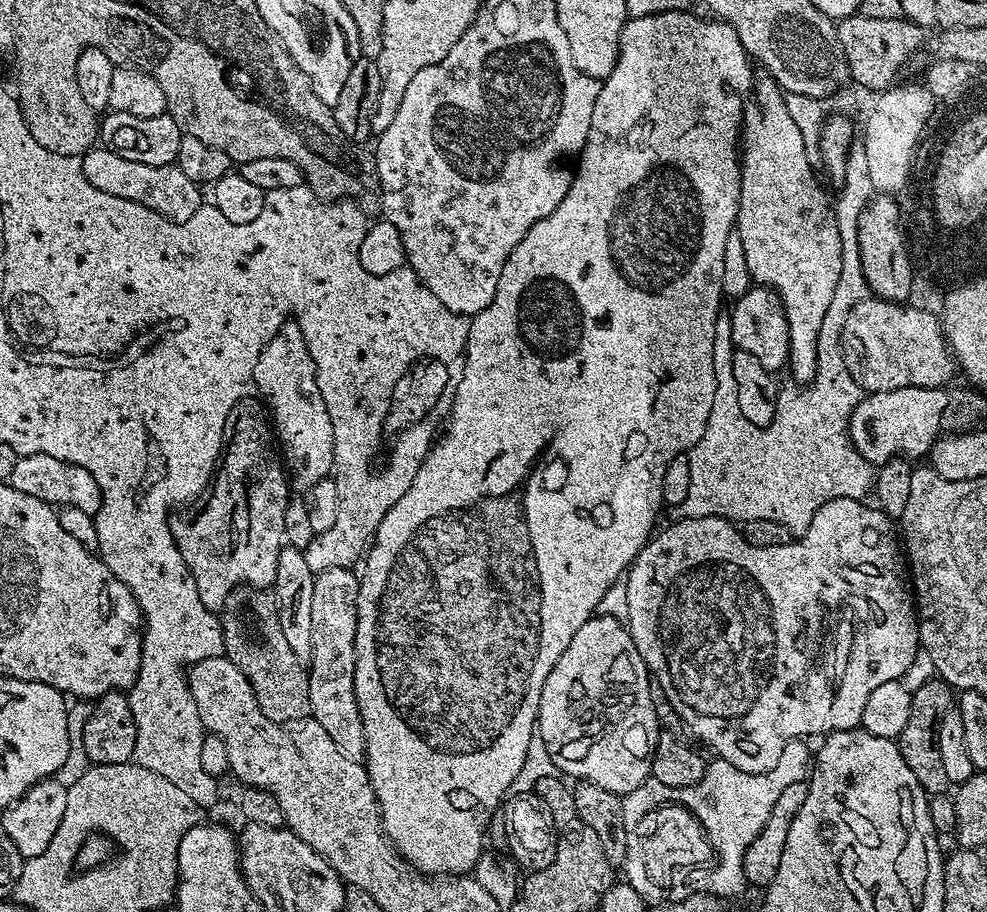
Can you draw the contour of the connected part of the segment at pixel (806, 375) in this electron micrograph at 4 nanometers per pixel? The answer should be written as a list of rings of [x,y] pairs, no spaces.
[[[771,78],[757,79],[754,84],[756,88],[756,105],[753,108],[745,107],[742,112],[742,143],[738,148],[740,157],[740,201],[738,202],[738,214],[736,215],[736,226],[734,232],[741,236],[742,247],[746,254],[746,265],[749,266],[751,279],[757,285],[771,288],[780,298],[780,304],[784,307],[788,333],[790,334],[790,350],[788,351],[787,371],[792,371],[792,376],[797,380],[797,385],[807,386],[811,384],[816,376],[816,363],[818,362],[818,338],[826,318],[826,310],[830,310],[830,302],[834,302],[834,290],[838,290],[838,278],[842,274],[842,237],[839,234],[838,222],[836,221],[836,210],[833,201],[824,193],[816,172],[812,169],[812,159],[802,140],[802,133],[798,125],[790,118],[790,113],[784,101],[785,93],[779,84]]]

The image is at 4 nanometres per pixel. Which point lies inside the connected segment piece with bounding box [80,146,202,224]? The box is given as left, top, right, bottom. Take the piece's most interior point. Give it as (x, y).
(164, 189)

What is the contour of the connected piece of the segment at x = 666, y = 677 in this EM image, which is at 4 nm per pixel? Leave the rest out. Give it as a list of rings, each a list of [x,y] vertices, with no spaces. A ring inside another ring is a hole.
[[[850,498],[826,502],[818,514],[814,514],[812,525],[799,539],[778,546],[750,543],[733,521],[722,516],[677,519],[676,524],[669,528],[661,527],[653,535],[628,569],[626,597],[629,616],[626,627],[634,638],[634,646],[640,648],[651,679],[662,684],[666,697],[680,715],[683,727],[688,732],[692,731],[702,743],[709,744],[716,751],[715,755],[730,762],[730,766],[746,772],[766,773],[774,766],[776,758],[783,754],[783,747],[792,739],[811,738],[810,736],[820,738],[830,732],[859,728],[862,710],[866,710],[866,698],[870,698],[874,689],[885,682],[904,678],[911,670],[916,652],[918,656],[921,651],[920,622],[914,607],[914,596],[906,579],[906,556],[897,529],[896,532],[892,529],[894,520],[879,507],[871,506],[864,500]]]

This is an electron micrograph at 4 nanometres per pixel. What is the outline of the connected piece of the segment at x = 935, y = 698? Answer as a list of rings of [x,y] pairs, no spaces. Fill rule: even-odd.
[[[933,678],[933,680],[926,681],[925,684],[918,685],[917,688],[913,687],[911,693],[910,718],[906,718],[906,726],[898,737],[900,753],[902,758],[906,758],[906,766],[910,766],[914,778],[918,778],[922,790],[932,798],[942,796],[949,791],[950,785],[946,778],[942,757],[938,755],[936,731],[942,722],[942,718],[946,718],[946,714],[953,711],[954,689],[945,680]]]

